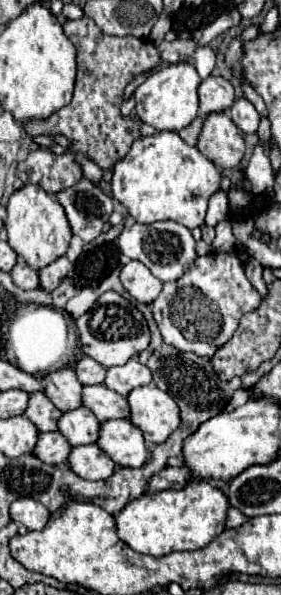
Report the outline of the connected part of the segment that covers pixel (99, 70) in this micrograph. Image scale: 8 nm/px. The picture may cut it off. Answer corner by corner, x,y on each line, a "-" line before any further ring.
80,18
80,20
66,20
64,32
70,38
70,42
76,46
78,52
78,76
76,76
76,88
74,98
68,106
54,112
46,120
28,120
24,124
24,130
32,136
36,134
64,134
70,140
68,150
62,156
54,156
54,160
44,162
46,172
30,172
30,164
18,164
16,176
28,184
42,186
48,194
58,194
58,190
66,190
74,186
74,182
82,180
82,166
76,162
76,154
82,152
94,164
98,164
102,170
112,170
114,162
118,158
124,158
132,146
134,140
138,140
140,134
140,118
136,116
122,116
120,106
124,100
124,88
140,74
152,70
160,64
158,50
152,42
140,40
134,36
108,36
102,34
92,18

